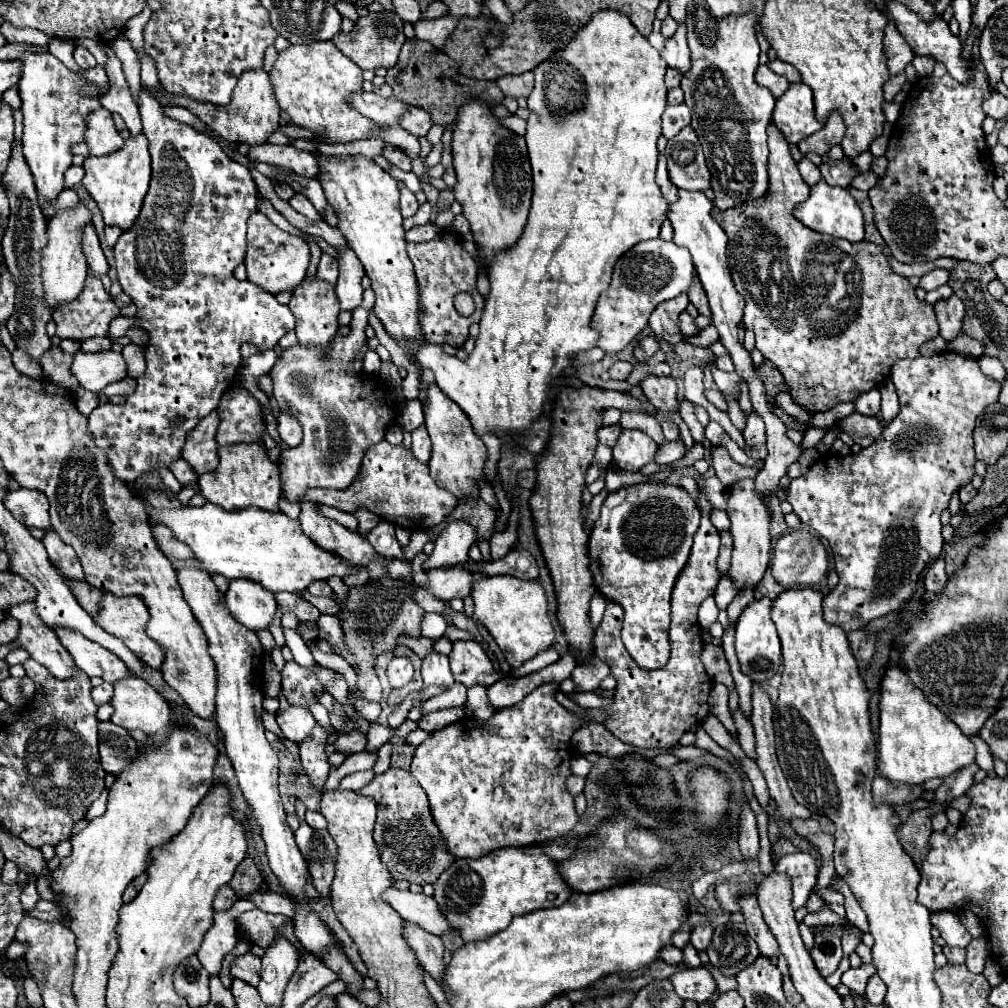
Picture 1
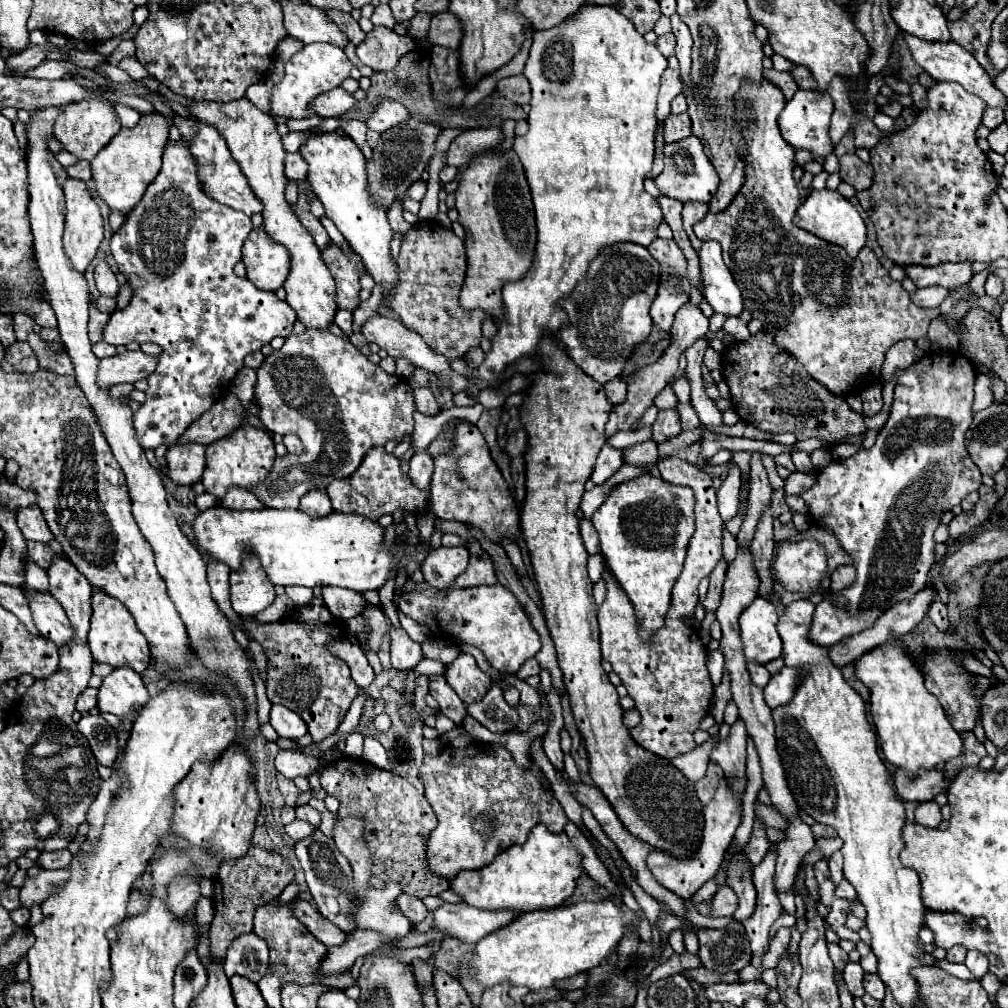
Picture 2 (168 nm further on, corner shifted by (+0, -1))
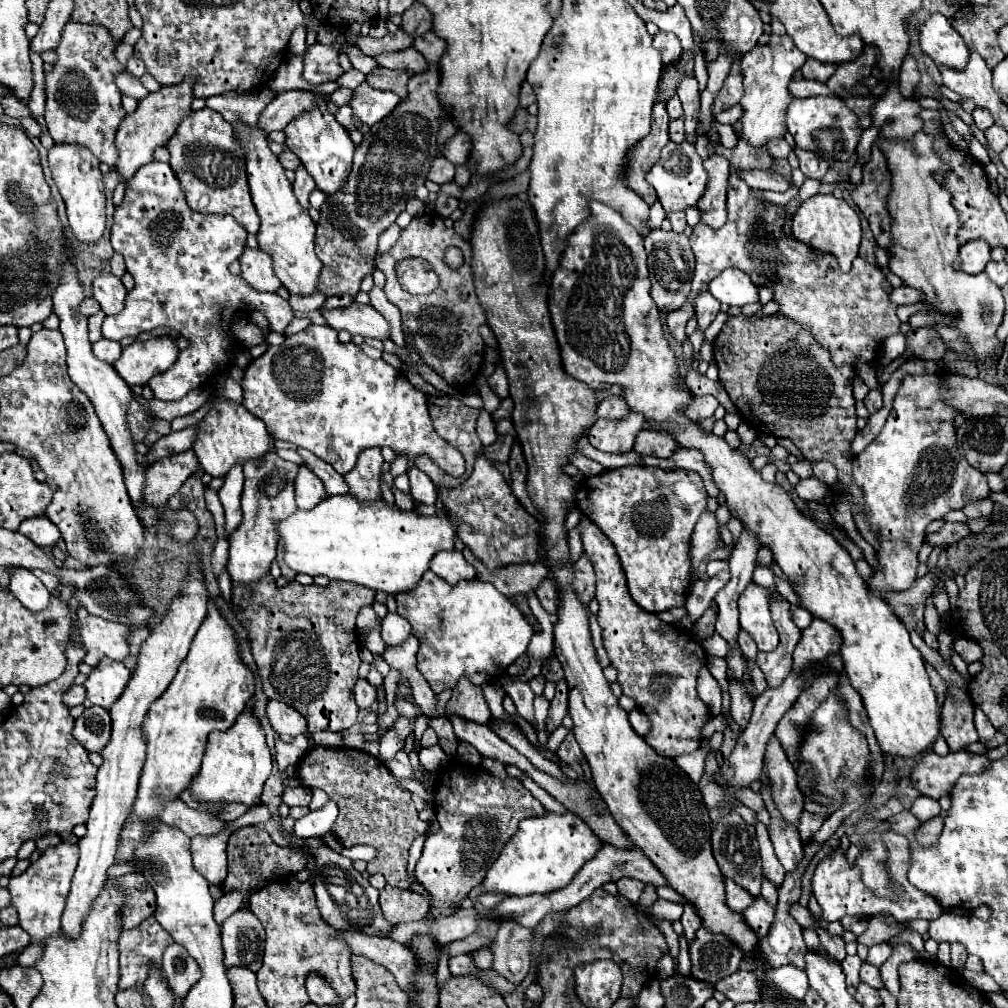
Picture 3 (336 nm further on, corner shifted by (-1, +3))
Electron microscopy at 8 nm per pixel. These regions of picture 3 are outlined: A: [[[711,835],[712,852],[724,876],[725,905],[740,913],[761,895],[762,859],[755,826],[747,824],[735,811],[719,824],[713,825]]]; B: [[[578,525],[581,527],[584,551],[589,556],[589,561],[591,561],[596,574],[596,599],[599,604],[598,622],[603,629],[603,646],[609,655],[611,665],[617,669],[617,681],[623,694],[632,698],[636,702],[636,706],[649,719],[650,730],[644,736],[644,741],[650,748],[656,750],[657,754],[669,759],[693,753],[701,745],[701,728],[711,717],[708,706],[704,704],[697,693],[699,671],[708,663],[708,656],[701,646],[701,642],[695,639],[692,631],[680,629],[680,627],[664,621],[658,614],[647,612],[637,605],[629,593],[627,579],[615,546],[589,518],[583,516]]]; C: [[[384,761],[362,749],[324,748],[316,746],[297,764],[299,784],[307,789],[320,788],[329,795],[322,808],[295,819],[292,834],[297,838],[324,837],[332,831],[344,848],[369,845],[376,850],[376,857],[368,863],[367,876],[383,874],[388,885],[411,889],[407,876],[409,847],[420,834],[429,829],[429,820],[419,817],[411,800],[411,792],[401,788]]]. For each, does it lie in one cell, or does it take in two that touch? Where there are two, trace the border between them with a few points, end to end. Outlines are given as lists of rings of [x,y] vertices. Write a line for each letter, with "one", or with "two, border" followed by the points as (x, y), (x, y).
A: two, border (724, 878), (732, 879), (753, 898)
B: one
C: two, border (330, 799), (337, 806), (337, 814), (332, 823), (332, 830)

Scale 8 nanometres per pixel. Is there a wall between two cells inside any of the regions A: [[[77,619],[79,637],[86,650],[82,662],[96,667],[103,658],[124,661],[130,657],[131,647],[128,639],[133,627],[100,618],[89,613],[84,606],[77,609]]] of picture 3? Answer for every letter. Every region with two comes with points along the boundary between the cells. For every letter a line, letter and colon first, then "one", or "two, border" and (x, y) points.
A: one

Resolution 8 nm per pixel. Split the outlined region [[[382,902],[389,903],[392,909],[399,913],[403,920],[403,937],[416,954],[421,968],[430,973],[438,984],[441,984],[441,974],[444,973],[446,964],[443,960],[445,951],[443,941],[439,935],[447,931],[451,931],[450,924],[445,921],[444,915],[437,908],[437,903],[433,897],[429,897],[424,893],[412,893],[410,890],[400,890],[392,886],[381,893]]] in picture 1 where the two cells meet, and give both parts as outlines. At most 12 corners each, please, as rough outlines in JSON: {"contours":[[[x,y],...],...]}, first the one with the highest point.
{"contours":[[[392,886],[381,893],[402,920],[439,936],[450,924],[431,896]],[[403,919],[404,940],[421,968],[441,984],[442,939]]]}

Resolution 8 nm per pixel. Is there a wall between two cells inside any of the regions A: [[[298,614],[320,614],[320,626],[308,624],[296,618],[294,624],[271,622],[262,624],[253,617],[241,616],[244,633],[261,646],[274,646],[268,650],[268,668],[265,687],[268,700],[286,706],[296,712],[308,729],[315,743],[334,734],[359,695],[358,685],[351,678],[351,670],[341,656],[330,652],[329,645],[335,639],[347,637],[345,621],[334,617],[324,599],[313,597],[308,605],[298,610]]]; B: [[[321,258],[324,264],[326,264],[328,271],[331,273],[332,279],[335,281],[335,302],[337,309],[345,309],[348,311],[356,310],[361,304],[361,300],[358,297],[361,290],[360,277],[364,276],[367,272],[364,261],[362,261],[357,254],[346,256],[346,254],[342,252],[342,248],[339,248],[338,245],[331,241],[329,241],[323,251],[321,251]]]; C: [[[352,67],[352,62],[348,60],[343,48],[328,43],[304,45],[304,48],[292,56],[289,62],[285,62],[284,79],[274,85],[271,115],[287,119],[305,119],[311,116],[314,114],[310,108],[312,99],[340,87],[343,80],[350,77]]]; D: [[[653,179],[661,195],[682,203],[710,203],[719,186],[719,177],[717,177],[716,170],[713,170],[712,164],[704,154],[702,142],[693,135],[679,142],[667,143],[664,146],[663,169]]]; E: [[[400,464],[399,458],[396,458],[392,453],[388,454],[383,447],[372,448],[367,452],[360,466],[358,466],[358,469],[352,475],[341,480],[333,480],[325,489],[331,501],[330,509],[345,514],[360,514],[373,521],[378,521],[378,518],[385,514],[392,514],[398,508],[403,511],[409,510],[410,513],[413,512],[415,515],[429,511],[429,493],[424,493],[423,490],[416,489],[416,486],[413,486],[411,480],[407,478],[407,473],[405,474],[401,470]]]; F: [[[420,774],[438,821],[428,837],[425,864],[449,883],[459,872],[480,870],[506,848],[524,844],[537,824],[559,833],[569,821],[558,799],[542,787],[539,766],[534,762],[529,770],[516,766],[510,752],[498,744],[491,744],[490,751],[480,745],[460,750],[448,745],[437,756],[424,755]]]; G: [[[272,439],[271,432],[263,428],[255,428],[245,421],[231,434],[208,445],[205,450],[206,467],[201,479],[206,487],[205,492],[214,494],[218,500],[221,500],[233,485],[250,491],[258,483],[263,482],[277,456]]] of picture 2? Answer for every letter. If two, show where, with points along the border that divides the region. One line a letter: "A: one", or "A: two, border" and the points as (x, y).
A: one
B: one
C: one
D: one
E: one
F: one
G: one

